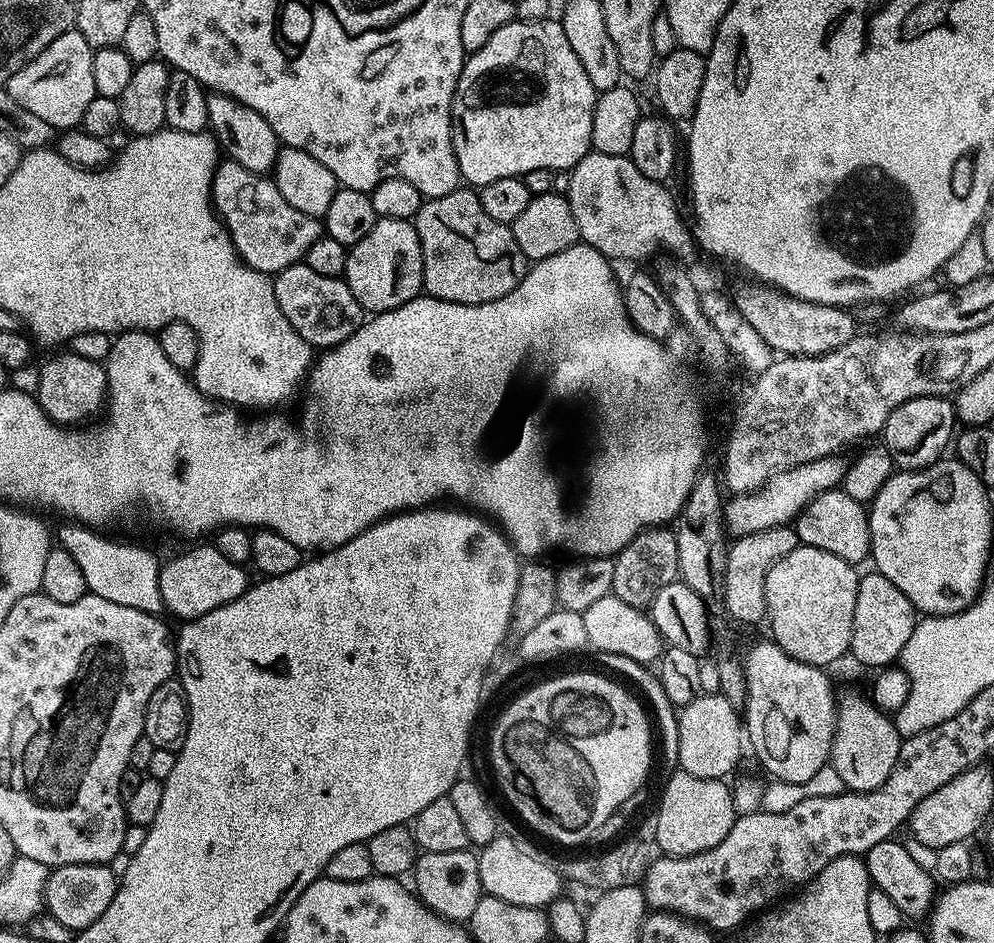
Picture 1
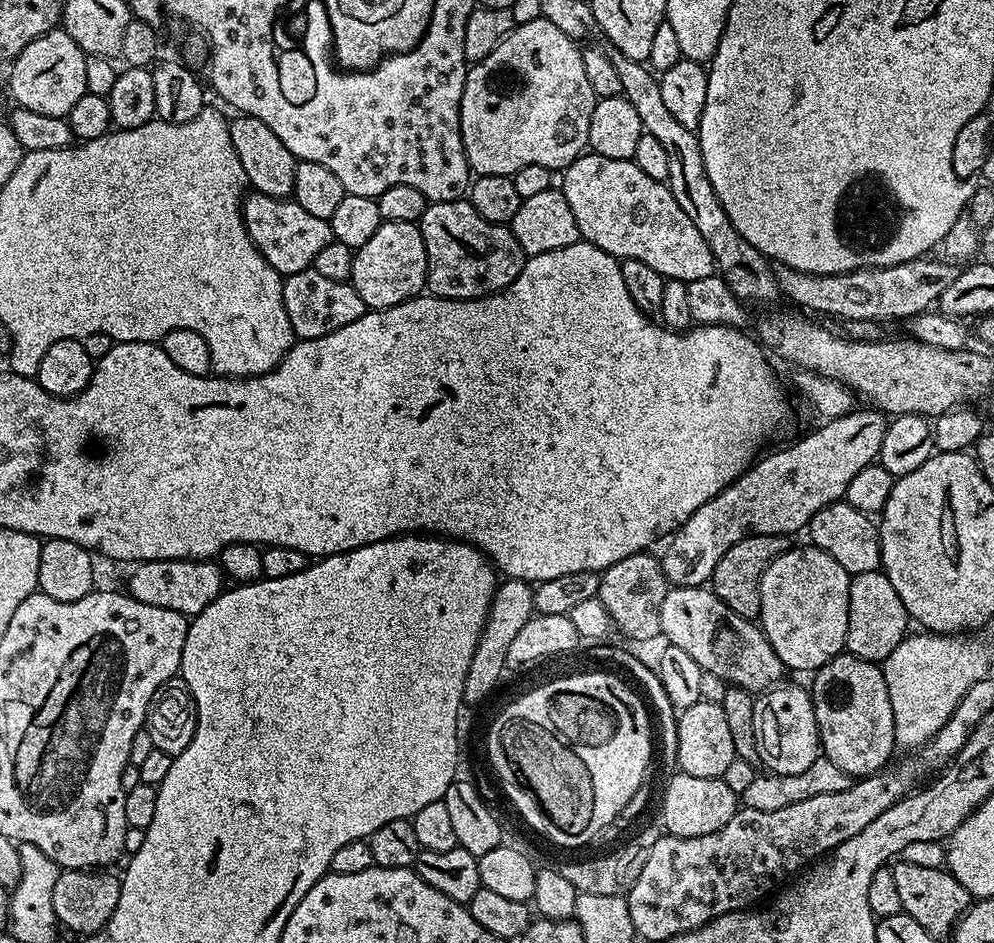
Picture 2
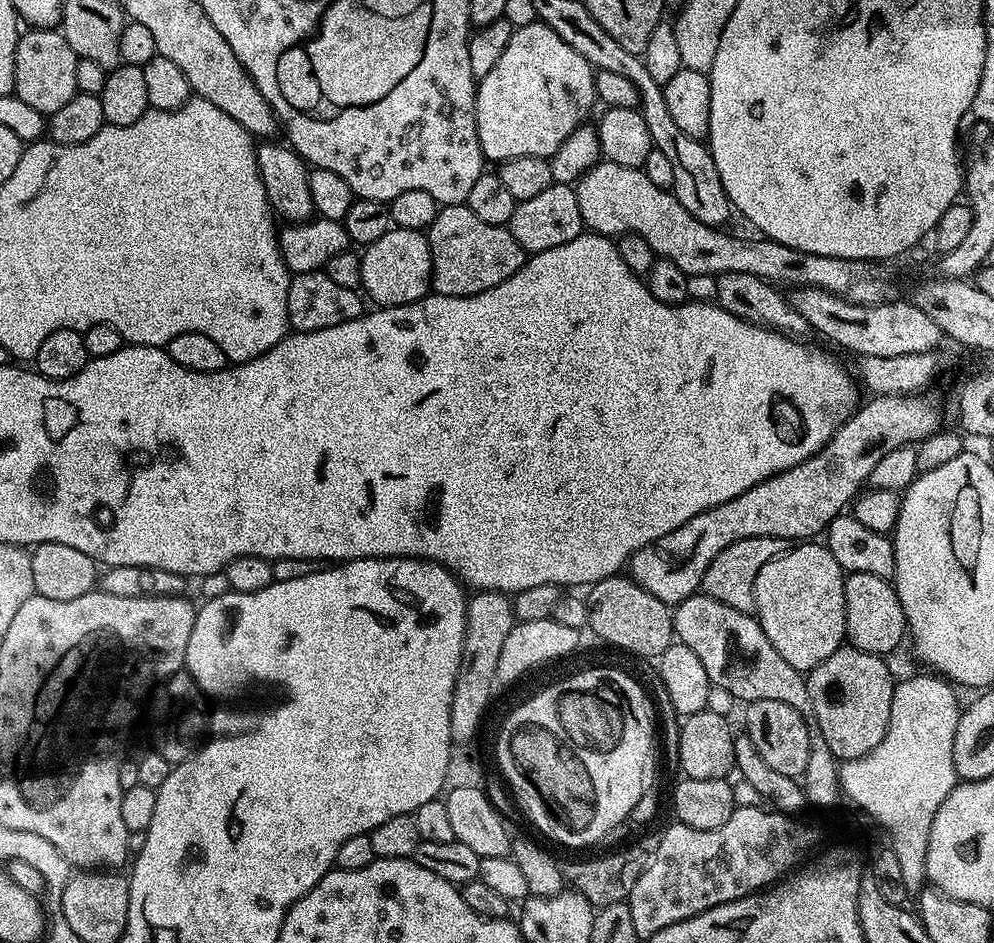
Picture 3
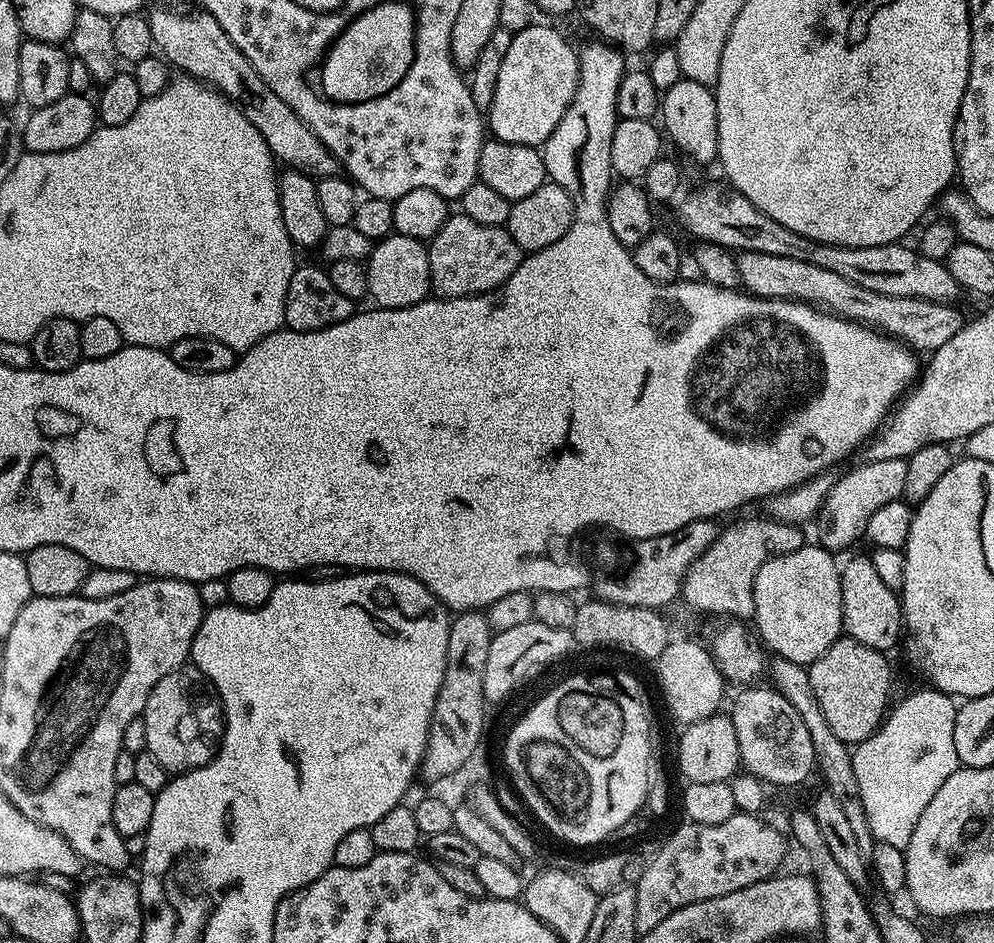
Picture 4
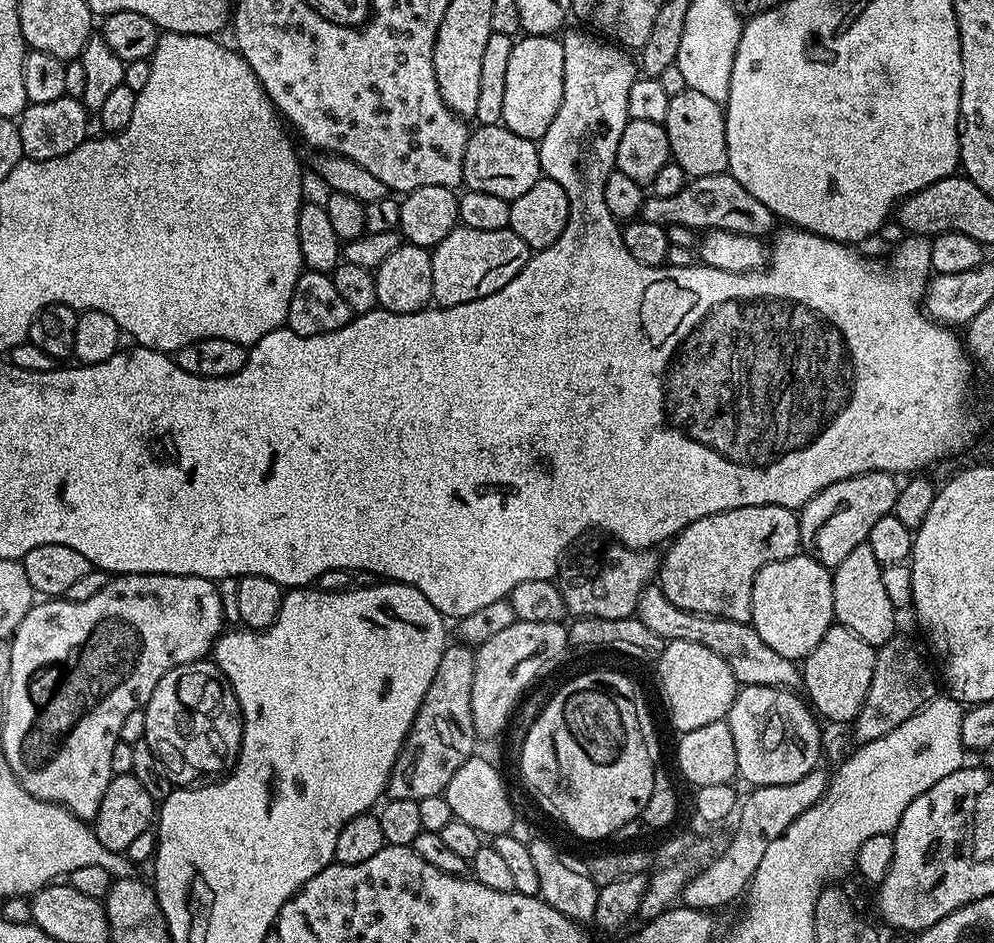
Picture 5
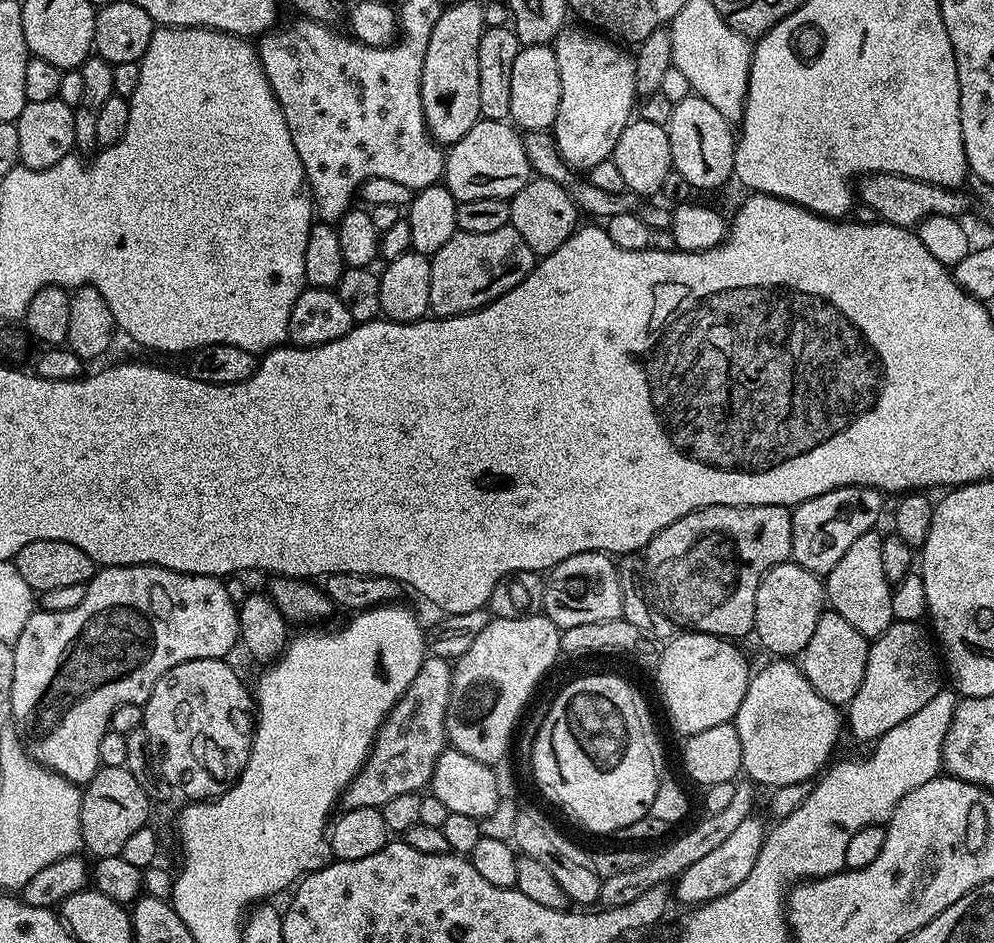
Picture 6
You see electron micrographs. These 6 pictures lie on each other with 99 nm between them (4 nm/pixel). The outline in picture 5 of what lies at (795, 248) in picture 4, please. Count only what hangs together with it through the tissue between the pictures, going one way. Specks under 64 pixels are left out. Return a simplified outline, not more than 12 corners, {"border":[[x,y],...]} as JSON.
{"border":[[728,172],[649,195],[638,216],[761,238],[772,211]]}

